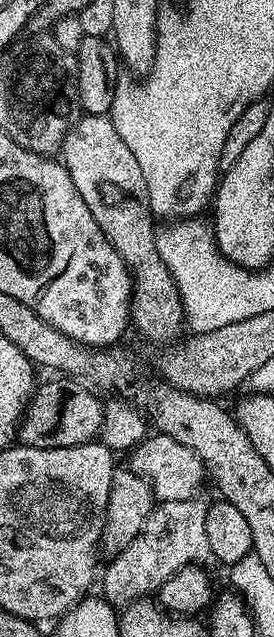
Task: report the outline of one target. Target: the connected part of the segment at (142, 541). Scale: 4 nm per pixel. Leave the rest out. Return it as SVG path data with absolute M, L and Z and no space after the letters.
M199 500L159 502L145 520L141 532L137 532L137 536L133 536L133 544L129 544L129 548L125 548L108 561L111 563L108 564L107 571L104 574L102 571L101 574L101 582L103 578L102 597L106 598L112 606L122 608L128 606L130 602L137 602L154 595L161 588L161 584L165 584L165 580L169 580L169 576L173 576L173 572L192 564L206 563L209 558L208 551L205 549L207 541L203 531L206 515L204 503L199 503Z

